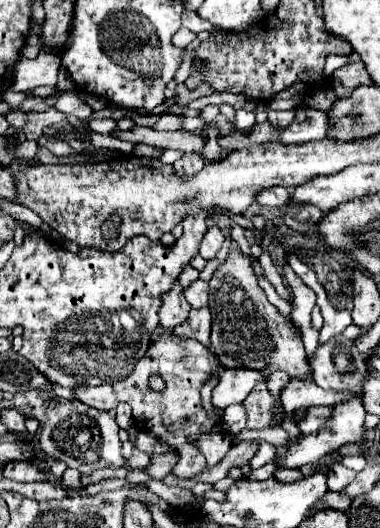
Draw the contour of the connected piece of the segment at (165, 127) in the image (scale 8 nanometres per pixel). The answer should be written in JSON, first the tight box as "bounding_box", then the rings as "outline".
{"bounding_box":[153,113,181,131],"outline":[[[165,113],[155,125],[153,125],[153,129],[157,129],[157,131],[177,131],[177,129],[181,129],[181,115],[169,115],[169,113]]]}

